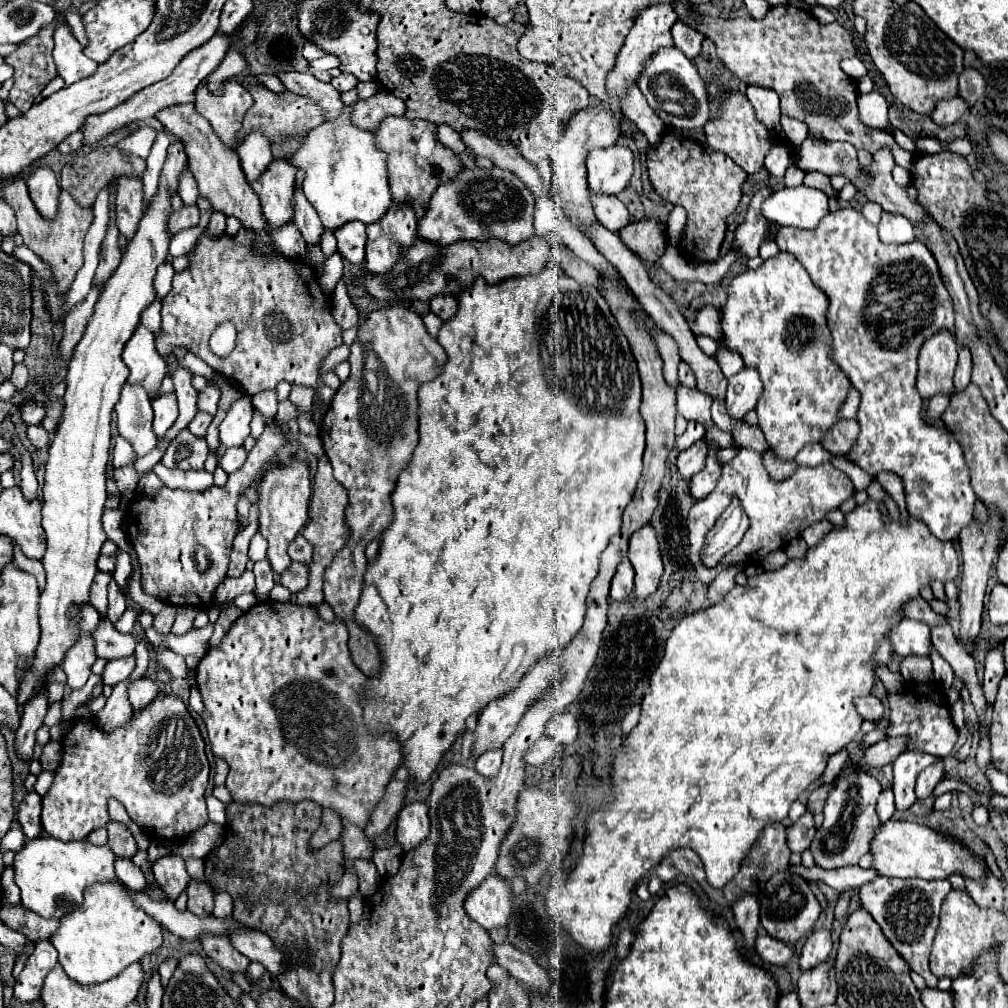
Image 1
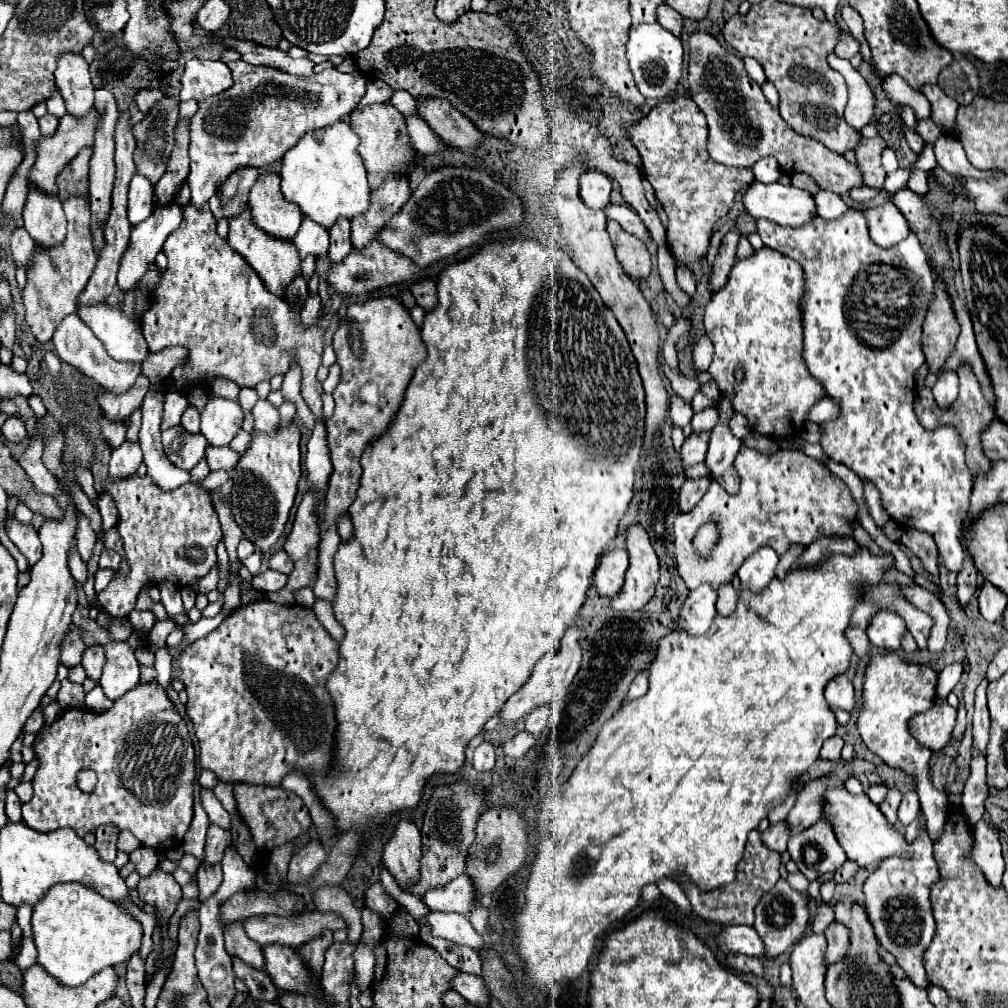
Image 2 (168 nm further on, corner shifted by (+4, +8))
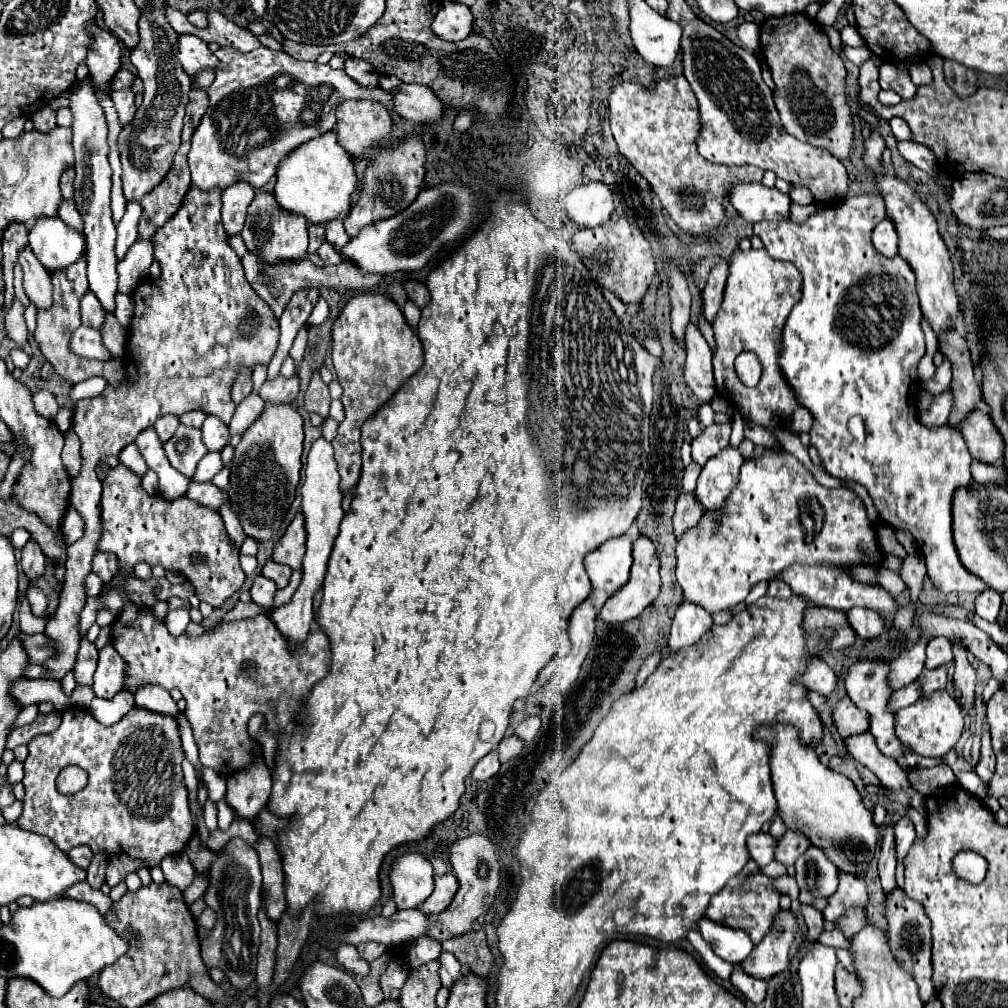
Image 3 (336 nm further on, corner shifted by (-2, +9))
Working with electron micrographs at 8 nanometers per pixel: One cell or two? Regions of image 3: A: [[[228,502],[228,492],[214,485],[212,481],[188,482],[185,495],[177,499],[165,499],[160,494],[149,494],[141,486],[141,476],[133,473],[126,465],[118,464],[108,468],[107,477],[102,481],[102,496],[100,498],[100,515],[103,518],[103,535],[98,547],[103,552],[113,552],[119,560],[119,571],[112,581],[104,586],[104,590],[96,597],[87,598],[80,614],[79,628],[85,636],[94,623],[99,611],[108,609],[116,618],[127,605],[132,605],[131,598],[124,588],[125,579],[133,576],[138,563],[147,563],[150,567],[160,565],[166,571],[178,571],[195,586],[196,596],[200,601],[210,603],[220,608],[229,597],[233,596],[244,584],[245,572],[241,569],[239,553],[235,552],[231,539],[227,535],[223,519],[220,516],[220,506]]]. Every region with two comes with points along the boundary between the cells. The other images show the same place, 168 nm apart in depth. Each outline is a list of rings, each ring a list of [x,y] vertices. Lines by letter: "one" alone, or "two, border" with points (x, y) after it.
A: two, border (184, 495), (201, 504), (218, 512)

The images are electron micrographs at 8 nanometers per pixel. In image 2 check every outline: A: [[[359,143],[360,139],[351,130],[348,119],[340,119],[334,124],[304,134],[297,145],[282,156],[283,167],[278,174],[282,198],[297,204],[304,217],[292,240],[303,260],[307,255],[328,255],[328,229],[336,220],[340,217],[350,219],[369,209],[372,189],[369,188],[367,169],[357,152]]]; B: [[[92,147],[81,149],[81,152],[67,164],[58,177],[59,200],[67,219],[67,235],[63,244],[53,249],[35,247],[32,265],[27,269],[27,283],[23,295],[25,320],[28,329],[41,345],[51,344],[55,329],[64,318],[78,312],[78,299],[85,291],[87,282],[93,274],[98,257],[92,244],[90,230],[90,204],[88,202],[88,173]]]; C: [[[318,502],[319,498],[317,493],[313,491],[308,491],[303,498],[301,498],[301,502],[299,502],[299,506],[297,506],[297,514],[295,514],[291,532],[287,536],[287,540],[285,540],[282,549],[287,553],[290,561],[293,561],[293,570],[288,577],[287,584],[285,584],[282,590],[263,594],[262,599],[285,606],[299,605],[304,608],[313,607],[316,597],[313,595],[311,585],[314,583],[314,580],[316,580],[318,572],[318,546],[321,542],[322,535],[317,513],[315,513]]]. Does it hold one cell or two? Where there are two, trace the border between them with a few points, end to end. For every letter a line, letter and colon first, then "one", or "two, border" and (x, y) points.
A: two, border (304, 217), (308, 217), (327, 229)
B: two, border (87, 198), (83, 195), (73, 195), (62, 201)
C: two, border (310, 586), (300, 587), (293, 593), (296, 604)

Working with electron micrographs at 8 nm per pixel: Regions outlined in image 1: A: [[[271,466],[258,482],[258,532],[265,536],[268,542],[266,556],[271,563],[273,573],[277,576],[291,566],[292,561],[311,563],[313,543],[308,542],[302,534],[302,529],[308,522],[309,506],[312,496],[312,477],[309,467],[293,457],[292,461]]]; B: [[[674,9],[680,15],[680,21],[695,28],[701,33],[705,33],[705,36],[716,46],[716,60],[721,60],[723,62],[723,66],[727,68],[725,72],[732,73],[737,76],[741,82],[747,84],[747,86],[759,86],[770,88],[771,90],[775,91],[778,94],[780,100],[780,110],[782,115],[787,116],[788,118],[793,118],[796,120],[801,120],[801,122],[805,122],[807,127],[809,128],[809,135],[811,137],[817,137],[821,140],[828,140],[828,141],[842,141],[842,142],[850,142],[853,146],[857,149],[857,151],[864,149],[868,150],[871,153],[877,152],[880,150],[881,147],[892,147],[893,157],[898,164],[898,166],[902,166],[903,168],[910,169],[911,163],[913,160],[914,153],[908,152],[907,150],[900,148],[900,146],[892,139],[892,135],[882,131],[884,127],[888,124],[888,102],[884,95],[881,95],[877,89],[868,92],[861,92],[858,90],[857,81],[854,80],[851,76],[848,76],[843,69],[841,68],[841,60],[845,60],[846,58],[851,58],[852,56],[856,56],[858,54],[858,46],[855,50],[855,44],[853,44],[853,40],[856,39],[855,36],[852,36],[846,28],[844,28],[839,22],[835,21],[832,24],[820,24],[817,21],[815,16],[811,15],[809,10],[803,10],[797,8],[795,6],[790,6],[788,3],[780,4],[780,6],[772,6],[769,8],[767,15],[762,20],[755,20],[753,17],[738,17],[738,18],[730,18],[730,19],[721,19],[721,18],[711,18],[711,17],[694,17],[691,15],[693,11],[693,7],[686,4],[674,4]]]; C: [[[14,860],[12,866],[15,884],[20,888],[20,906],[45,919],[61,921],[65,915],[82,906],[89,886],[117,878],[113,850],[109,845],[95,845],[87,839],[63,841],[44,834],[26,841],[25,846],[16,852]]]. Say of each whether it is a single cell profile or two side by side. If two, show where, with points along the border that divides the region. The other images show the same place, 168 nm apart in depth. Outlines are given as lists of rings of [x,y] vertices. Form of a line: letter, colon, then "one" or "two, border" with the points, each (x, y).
A: two, border (301, 531), (292, 539), (287, 547), (288, 556), (292, 560)
B: two, border (860, 91), (857, 96), (859, 118), (866, 125), (881, 129)
C: one

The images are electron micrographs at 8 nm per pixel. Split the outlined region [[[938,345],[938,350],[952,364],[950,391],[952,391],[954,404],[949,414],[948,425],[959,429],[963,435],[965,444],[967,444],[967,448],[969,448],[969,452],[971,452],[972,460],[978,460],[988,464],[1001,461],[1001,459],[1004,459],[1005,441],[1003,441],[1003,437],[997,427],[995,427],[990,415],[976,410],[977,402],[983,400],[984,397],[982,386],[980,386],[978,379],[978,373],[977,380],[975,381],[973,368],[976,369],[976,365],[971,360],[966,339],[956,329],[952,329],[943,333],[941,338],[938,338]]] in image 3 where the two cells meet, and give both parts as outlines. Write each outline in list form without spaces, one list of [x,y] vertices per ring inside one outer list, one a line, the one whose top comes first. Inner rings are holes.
[[[956,329],[948,330],[946,331],[946,333],[943,333],[943,335],[941,335],[941,338],[938,338],[938,345],[938,350],[940,350],[946,360],[948,360],[952,364],[952,381],[950,385],[950,391],[952,391],[954,404],[953,409],[949,414],[948,425],[955,426],[958,425],[958,422],[963,421],[963,418],[965,418],[967,415],[976,411],[977,402],[984,399],[982,386],[980,386],[978,373],[977,380],[975,381],[975,373],[973,373],[973,368],[976,369],[976,365],[971,360],[971,354],[969,352],[970,350],[967,348],[968,345],[966,343],[966,339],[962,335],[960,335],[960,333],[958,333]]]
[[[976,410],[954,427],[963,435],[972,460],[993,464],[1004,459],[1005,441],[989,414]]]

